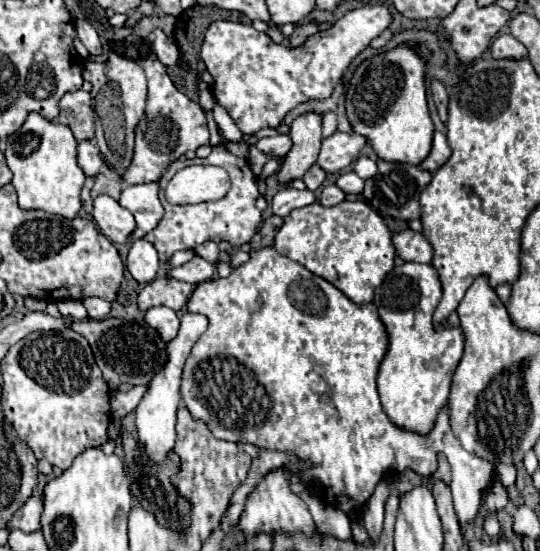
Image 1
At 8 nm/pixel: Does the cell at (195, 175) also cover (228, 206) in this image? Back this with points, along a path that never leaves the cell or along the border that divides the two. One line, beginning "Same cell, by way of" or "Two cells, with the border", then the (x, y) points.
Two cells, with the border (185, 204), (221, 200), (231, 189), (231, 180), (228, 172), (224, 168), (214, 165), (191, 165), (180, 170), (171, 179), (169, 184)

